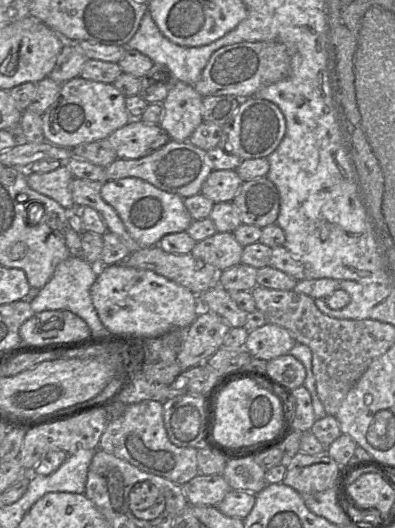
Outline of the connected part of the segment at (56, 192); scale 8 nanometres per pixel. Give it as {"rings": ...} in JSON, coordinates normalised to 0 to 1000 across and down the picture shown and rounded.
{"rings":[[[167,311],[122,328],[68,324],[68,345],[84,360],[132,375],[167,396],[192,394],[180,367],[185,337]]]}

